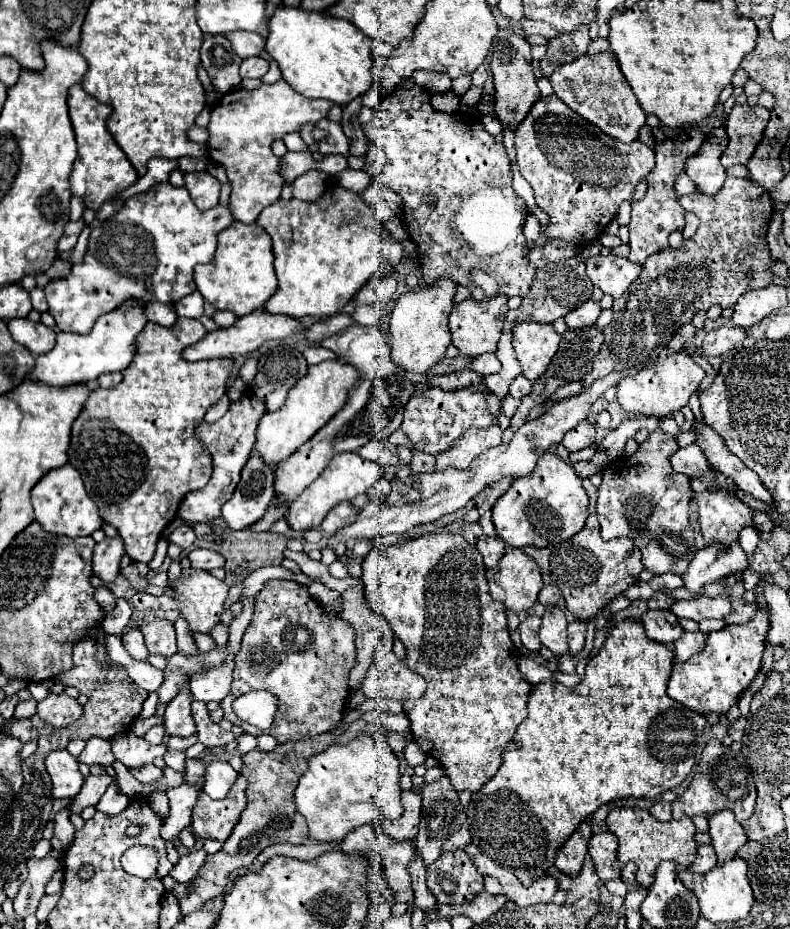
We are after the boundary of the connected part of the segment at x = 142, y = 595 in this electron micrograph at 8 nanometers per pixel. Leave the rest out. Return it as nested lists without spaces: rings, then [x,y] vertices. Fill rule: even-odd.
[[[187,568],[181,570],[181,576],[177,582],[173,582],[173,586],[167,586],[163,596],[153,596],[146,592],[137,592],[133,594],[133,606],[137,610],[177,610],[179,614],[185,616],[185,620],[189,622],[189,628],[193,632],[203,632],[207,634],[215,624],[219,624],[219,618],[223,614],[223,602],[227,598],[227,584],[223,580],[213,578],[209,572],[205,570],[197,570],[197,568]]]

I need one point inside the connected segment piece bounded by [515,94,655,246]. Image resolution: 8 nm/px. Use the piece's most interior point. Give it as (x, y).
(579, 176)

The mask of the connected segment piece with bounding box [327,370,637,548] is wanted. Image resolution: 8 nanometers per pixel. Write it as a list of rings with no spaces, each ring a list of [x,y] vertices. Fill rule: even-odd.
[[[621,370],[621,372],[611,372],[607,374],[605,378],[597,380],[591,384],[591,388],[583,394],[577,394],[577,396],[571,396],[571,398],[565,398],[561,402],[555,402],[551,408],[547,408],[547,414],[539,416],[537,420],[533,422],[525,422],[511,438],[509,444],[501,444],[497,448],[491,448],[487,452],[483,452],[479,458],[475,458],[475,462],[471,462],[471,466],[467,470],[455,470],[455,468],[447,468],[443,472],[433,472],[433,474],[411,474],[409,478],[405,480],[399,480],[399,478],[393,478],[391,480],[391,494],[387,498],[385,504],[377,504],[377,502],[371,502],[365,510],[359,512],[357,520],[351,524],[351,526],[345,526],[341,528],[333,538],[331,542],[327,544],[329,548],[333,548],[333,544],[337,540],[351,540],[351,538],[357,538],[357,536],[365,536],[365,538],[377,538],[377,536],[387,536],[387,534],[403,534],[407,530],[411,530],[413,526],[421,526],[421,524],[429,524],[429,522],[435,522],[437,518],[445,516],[445,514],[451,514],[459,508],[463,508],[469,500],[473,500],[483,488],[487,488],[489,484],[493,482],[499,482],[503,476],[511,476],[511,478],[521,478],[521,476],[527,476],[539,456],[543,456],[549,446],[553,444],[559,444],[561,438],[565,436],[567,430],[575,428],[581,420],[587,418],[591,406],[601,398],[601,394],[611,388],[611,386],[617,386],[621,378],[625,376],[631,376],[635,374],[637,370]]]

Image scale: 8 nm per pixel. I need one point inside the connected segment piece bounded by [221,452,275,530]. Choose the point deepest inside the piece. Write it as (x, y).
(250, 500)

